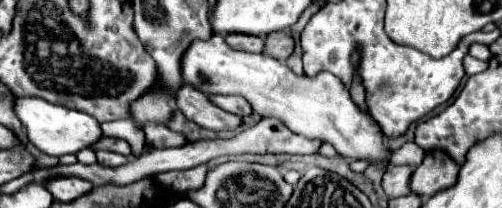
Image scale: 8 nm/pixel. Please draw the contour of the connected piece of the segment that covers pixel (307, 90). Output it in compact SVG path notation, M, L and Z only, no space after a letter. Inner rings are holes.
M216 34L210 40L196 40L190 44L186 54L182 56L182 76L186 84L194 86L196 90L202 90L204 94L230 94L230 96L246 98L252 106L252 112L260 114L262 118L274 116L294 134L306 136L308 140L320 140L320 142L332 144L338 156L364 160L376 168L386 168L390 164L390 148L388 148L390 140L386 138L386 134L382 134L382 128L378 128L378 124L374 122L374 116L368 110L362 110L360 106L354 104L350 96L350 88L338 76L330 72L318 72L316 76L306 76L306 74L298 76L286 64L270 56L232 50L224 42L224 38Z

